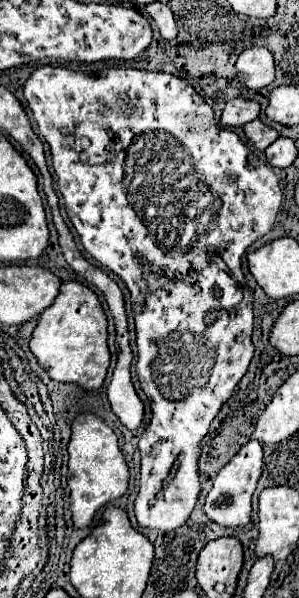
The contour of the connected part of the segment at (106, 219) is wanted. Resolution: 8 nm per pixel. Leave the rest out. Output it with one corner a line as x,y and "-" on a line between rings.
42,66
42,68
36,68
32,76
28,78
24,86
24,98
32,110
32,116
38,124
40,134
50,144
52,166
56,168
58,188
64,196
64,208
72,226
76,228
80,236
84,250
92,254
92,258
100,262
104,268
114,272
128,286
132,294
132,310
134,310
134,320
136,320
136,346
138,346
136,374
152,406
152,420
138,442
142,468
140,468
140,490
136,496
134,514
136,514
138,524
144,528
154,528
162,532
176,530
188,520
200,492
200,482
198,482
200,440
206,436
208,426
214,420
214,416
232,396
236,384
246,374
250,360
254,356
252,290
246,290
246,278
242,274
242,254
246,252
250,244
260,240
274,226
276,214
282,204
282,190
280,190
278,178
266,164
258,164
256,168
252,162
248,162
250,150
246,148
246,144
232,130
218,126
214,120
212,108
202,100
202,96
198,96
196,90
184,78
178,78
174,74
134,70
134,68
108,68
98,74
84,74
84,72
74,72
68,68

